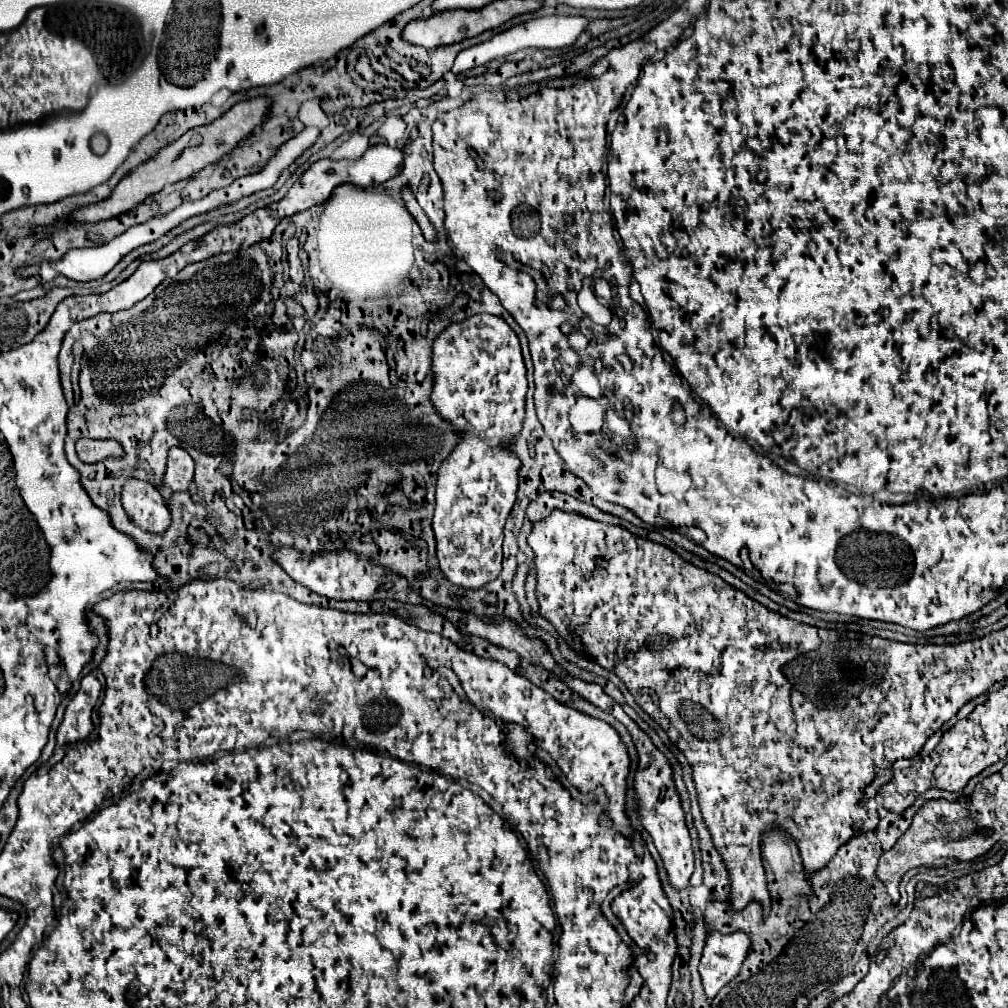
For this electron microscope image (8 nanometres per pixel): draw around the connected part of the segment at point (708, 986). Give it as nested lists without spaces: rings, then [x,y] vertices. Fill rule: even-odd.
[[[735,932],[735,934],[709,934],[707,938],[707,944],[703,948],[703,956],[701,956],[701,962],[699,962],[699,974],[701,974],[701,980],[703,980],[703,990],[707,994],[707,998],[713,998],[727,982],[731,982],[737,974],[739,974],[739,968],[747,956],[747,950],[751,946],[751,940],[745,932]]]

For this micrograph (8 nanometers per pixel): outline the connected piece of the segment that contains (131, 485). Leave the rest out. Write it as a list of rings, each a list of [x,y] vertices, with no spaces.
[[[137,478],[127,480],[123,486],[123,508],[143,530],[155,534],[167,530],[171,522],[169,510],[157,488]]]

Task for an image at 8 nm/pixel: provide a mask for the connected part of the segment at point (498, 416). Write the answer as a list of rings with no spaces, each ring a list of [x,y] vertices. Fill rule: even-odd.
[[[475,314],[465,318],[461,324],[451,324],[439,334],[437,340],[433,340],[431,370],[431,402],[439,416],[457,430],[457,436],[461,436],[455,450],[441,462],[437,472],[437,506],[433,516],[437,560],[441,572],[451,584],[477,590],[501,574],[503,526],[515,504],[515,494],[519,488],[521,460],[509,448],[521,434],[525,420],[527,378],[519,338],[499,316]]]

